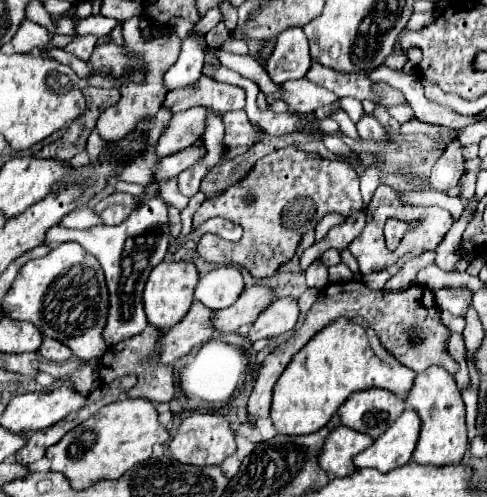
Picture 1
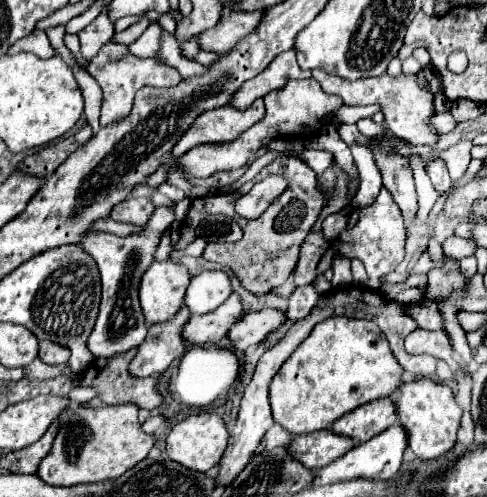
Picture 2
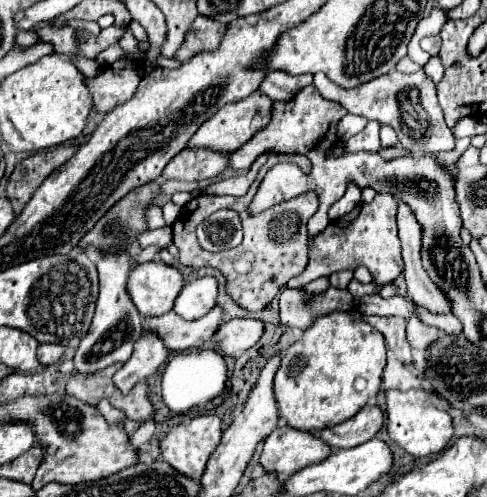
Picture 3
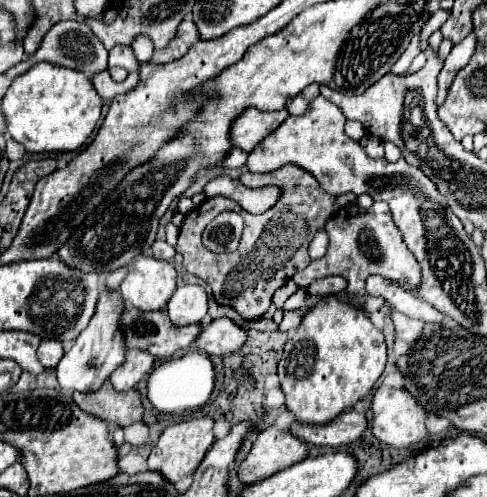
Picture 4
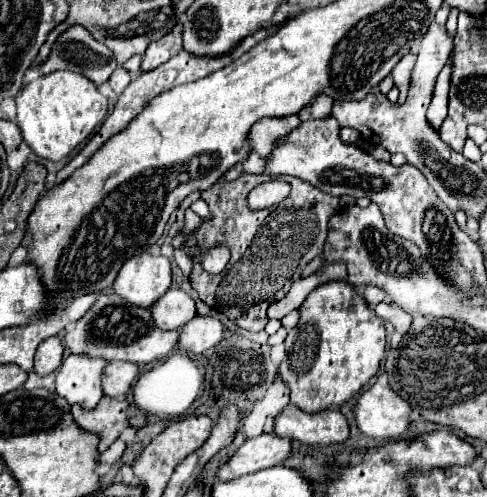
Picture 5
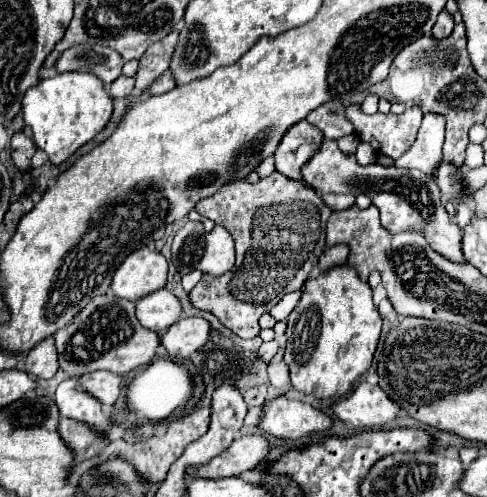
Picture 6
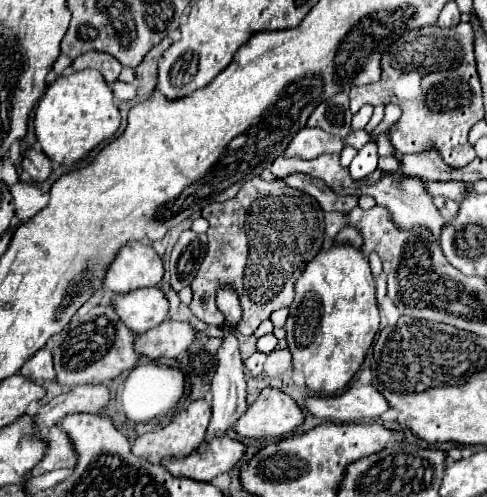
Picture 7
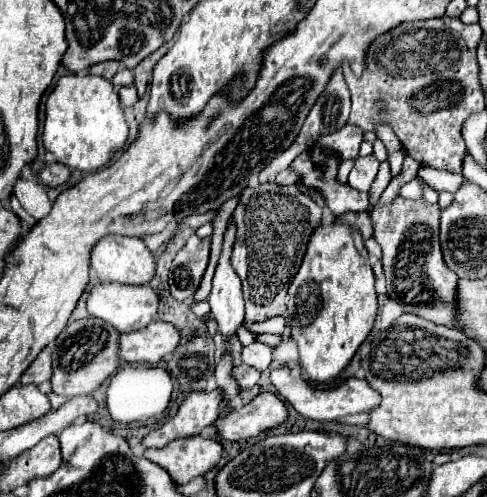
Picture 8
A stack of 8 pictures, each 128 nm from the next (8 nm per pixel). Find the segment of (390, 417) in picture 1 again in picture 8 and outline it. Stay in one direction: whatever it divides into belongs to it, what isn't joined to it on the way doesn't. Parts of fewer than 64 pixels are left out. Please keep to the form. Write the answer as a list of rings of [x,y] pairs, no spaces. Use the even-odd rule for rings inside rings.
[[[272,392],[258,394],[252,402],[216,420],[218,434],[224,440],[248,440],[276,428],[288,420],[286,404]]]

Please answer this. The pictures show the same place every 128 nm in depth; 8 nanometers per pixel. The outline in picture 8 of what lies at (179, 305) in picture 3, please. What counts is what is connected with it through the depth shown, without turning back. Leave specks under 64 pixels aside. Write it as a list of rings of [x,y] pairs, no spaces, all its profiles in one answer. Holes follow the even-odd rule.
[[[108,282],[108,284],[98,284],[92,288],[86,308],[90,316],[102,318],[108,324],[112,324],[120,334],[132,332],[132,330],[140,330],[144,326],[148,326],[152,320],[156,320],[158,314],[158,294],[150,288],[150,286],[126,286],[126,284],[118,284],[118,282]]]

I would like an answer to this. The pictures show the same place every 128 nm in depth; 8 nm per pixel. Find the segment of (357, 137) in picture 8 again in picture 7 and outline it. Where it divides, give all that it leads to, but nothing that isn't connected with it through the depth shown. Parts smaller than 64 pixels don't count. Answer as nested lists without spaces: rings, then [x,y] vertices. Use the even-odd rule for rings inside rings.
[[[364,104],[354,116],[352,116],[352,128],[364,128],[372,116],[372,104]],[[306,126],[294,136],[292,144],[288,144],[284,156],[312,160],[324,152],[340,152],[342,148],[344,148],[344,142],[338,136],[332,136],[322,128]]]

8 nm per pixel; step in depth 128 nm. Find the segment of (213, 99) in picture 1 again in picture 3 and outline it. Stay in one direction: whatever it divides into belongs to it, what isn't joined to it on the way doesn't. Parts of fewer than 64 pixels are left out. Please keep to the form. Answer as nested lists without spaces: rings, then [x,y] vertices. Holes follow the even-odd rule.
[[[268,72],[268,76],[262,80],[262,84],[258,86],[258,92],[264,92],[266,96],[270,96],[272,100],[290,100],[300,88],[312,84],[312,76],[304,74],[304,76],[288,76],[288,72]]]

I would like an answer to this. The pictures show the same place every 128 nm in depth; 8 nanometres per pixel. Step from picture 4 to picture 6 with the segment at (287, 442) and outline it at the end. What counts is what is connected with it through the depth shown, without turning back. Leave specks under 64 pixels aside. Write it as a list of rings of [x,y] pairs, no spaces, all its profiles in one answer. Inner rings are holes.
[[[242,436],[242,438],[236,438],[228,450],[212,458],[208,464],[188,468],[188,474],[202,476],[202,478],[240,476],[242,472],[262,464],[268,456],[268,450],[270,450],[270,444],[264,436]]]

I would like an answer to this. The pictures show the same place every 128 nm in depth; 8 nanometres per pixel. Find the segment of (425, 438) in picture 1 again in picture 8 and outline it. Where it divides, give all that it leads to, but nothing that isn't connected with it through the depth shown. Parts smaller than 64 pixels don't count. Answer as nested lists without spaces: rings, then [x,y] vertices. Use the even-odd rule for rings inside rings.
[[[276,368],[270,374],[272,384],[278,388],[278,392],[306,418],[312,420],[336,420],[348,414],[360,414],[360,412],[372,412],[372,408],[376,408],[376,404],[380,404],[380,394],[376,390],[370,388],[370,384],[366,380],[358,380],[358,378],[348,378],[346,382],[342,382],[342,388],[330,388],[330,390],[316,390],[310,388],[304,378],[294,378],[290,374],[288,368]]]

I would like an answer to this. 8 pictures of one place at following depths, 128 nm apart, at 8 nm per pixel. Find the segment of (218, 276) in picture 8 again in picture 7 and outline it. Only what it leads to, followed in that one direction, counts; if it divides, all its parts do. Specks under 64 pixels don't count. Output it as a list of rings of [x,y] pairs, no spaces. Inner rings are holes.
[[[228,286],[220,288],[216,302],[218,302],[218,308],[224,312],[228,324],[236,324],[240,320],[240,302],[232,288],[228,288]],[[226,332],[224,336],[224,344],[218,350],[218,370],[214,374],[212,380],[212,420],[206,432],[206,440],[214,440],[220,434],[226,434],[232,424],[246,412],[248,404],[246,404],[246,380],[244,380],[244,362],[240,358],[238,352],[238,340],[232,332]]]

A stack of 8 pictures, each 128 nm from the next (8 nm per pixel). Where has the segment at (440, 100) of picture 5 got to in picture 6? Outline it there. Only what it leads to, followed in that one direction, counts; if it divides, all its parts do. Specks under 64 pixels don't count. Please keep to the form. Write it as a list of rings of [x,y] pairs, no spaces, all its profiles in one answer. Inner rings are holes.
[[[432,112],[424,114],[416,144],[396,160],[396,166],[418,168],[432,176],[440,164],[440,140],[444,140],[444,118]]]

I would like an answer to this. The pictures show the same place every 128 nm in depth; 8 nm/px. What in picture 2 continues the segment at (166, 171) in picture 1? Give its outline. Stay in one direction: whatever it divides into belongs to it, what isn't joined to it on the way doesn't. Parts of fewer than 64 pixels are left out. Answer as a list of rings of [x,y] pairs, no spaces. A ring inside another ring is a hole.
[[[306,78],[306,80],[288,80],[284,88],[278,88],[278,92],[268,92],[264,96],[266,100],[266,116],[264,120],[256,122],[252,128],[244,130],[236,140],[230,140],[228,144],[202,144],[192,148],[188,154],[182,154],[176,158],[178,170],[186,178],[206,178],[214,172],[220,170],[236,170],[248,162],[252,154],[256,154],[262,146],[266,146],[270,140],[280,138],[280,136],[290,136],[290,134],[302,134],[302,126],[308,126],[308,132],[318,132],[324,126],[324,116],[342,106],[342,100],[338,96],[322,92],[320,84],[316,80]]]

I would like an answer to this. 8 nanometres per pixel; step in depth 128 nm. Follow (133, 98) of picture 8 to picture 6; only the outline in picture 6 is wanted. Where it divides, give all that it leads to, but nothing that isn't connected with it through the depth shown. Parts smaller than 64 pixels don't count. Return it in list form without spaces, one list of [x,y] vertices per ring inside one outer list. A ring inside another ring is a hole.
[[[120,76],[110,84],[110,96],[112,98],[128,98],[132,94],[132,88],[134,88],[134,78]]]

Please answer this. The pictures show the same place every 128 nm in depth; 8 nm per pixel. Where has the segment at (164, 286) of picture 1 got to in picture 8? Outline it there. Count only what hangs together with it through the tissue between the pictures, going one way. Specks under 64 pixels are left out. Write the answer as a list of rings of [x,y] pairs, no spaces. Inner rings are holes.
[[[106,236],[94,246],[90,262],[102,282],[148,284],[156,274],[154,254],[140,238]]]

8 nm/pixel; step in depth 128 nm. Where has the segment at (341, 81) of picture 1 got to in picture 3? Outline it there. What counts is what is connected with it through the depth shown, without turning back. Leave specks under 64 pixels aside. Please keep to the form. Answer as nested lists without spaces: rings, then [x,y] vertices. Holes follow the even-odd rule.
[[[392,70],[356,88],[340,88],[338,84],[332,84],[326,74],[318,72],[314,74],[314,86],[326,100],[340,102],[350,114],[358,114],[368,120],[378,120],[380,124],[392,126],[398,134],[400,144],[412,152],[434,154],[442,150],[452,150],[455,146],[453,132],[445,123],[442,108],[436,98],[436,86],[426,78],[424,70],[418,70],[414,74],[402,74],[398,70]]]

